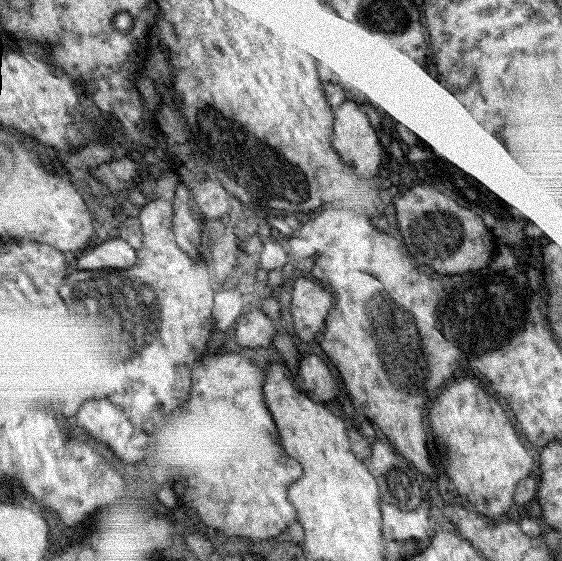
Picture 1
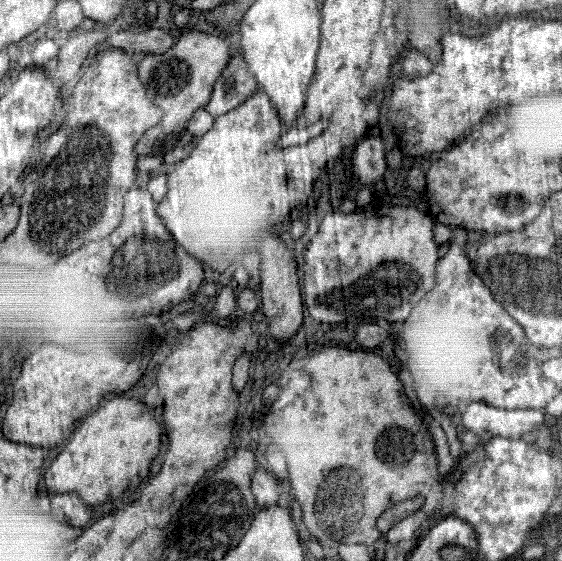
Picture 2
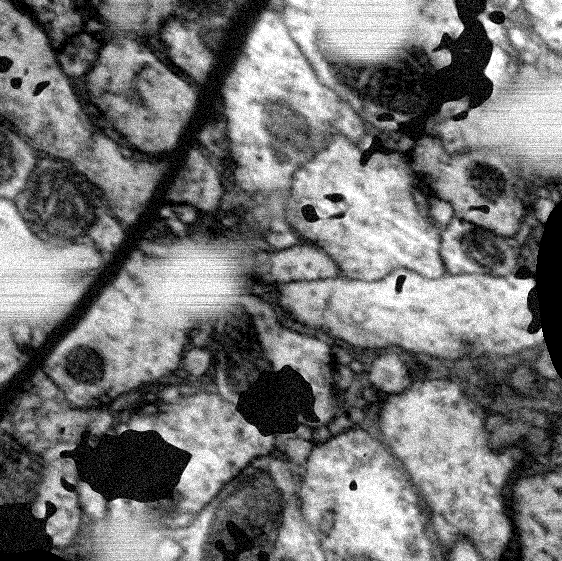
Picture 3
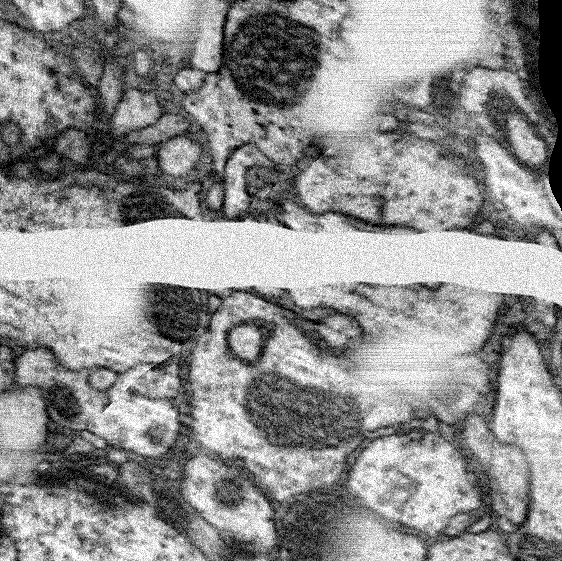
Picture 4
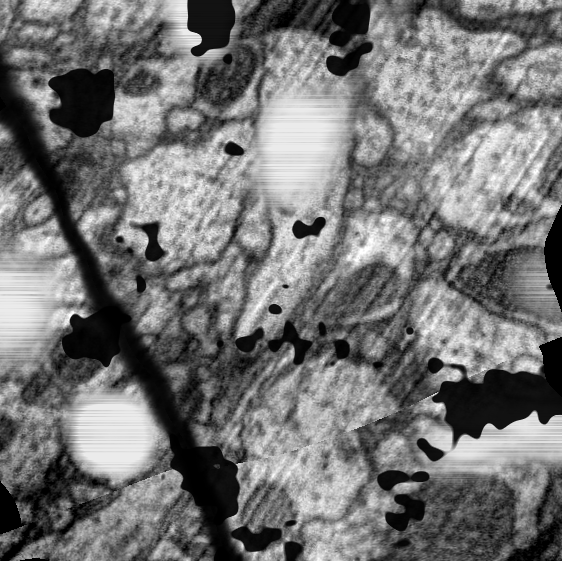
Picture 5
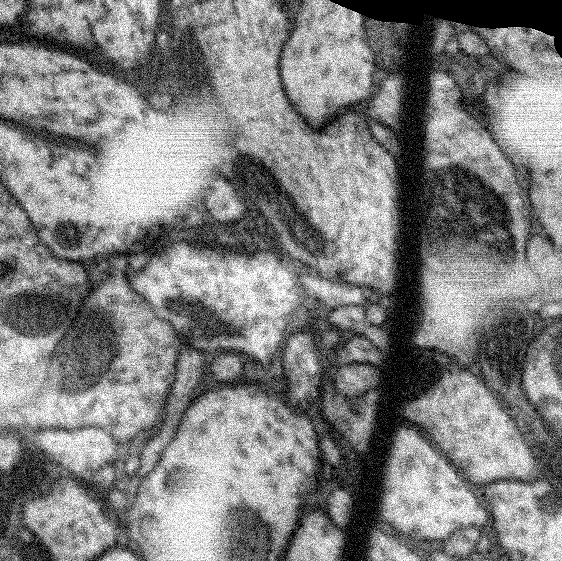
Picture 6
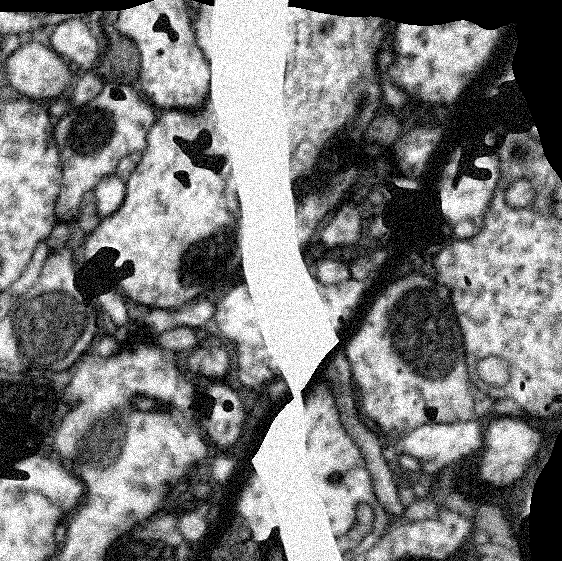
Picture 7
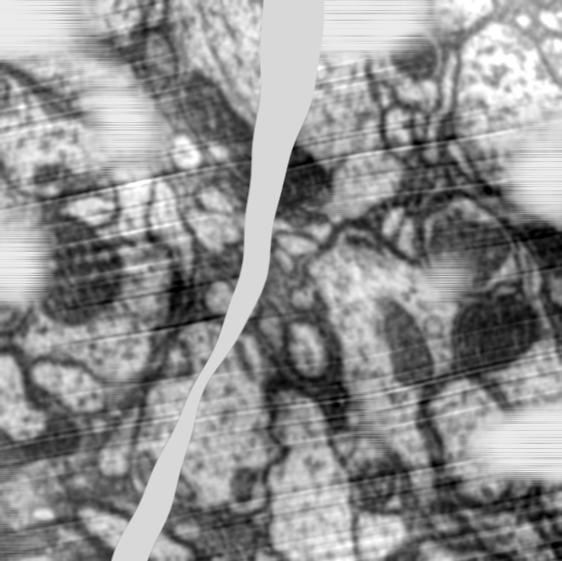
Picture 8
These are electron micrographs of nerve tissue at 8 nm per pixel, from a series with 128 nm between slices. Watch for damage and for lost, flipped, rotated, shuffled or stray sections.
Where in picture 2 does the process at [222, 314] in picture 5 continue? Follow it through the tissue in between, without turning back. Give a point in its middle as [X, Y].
[251, 261]

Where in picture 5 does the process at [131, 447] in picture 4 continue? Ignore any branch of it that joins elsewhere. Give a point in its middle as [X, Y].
[185, 119]

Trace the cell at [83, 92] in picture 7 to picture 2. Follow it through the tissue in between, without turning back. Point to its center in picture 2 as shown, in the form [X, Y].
[158, 41]

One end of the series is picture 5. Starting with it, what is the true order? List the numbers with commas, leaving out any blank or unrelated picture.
5, 3, 2, 6, 7, 8, 1, 4

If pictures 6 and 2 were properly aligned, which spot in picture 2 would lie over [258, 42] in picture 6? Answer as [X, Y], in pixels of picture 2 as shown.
[336, 6]

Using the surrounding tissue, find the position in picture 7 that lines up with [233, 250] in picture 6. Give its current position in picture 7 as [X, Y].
[338, 267]

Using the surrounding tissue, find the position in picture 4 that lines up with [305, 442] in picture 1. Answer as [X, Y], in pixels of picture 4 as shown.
[395, 301]

